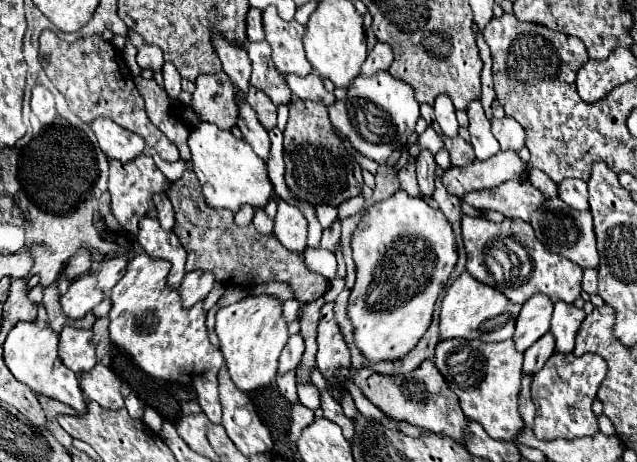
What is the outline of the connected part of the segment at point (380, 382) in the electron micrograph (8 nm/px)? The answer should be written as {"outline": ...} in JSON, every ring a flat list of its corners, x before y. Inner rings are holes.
{"outline":[[433,361,421,363,417,371,395,375,395,377,383,377,379,373,373,373,371,369,363,367,361,371,341,371,341,377,351,375,353,381,361,387,365,397,375,403,381,411,391,415,397,421,409,421,411,425,417,425,421,429,441,433,451,437,453,441,465,445,465,427,469,425,469,419,461,411,461,403,457,395,447,387,443,375,437,371]]}

